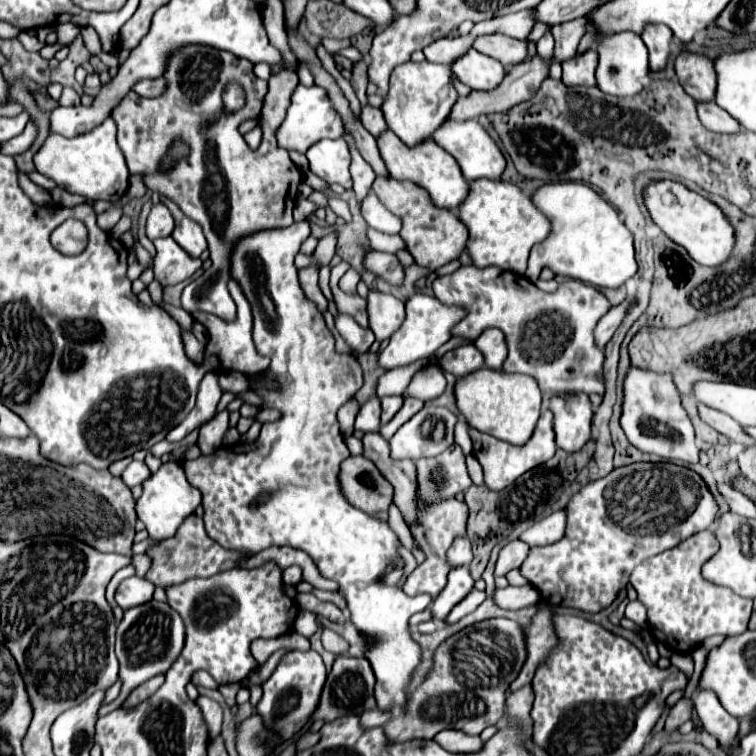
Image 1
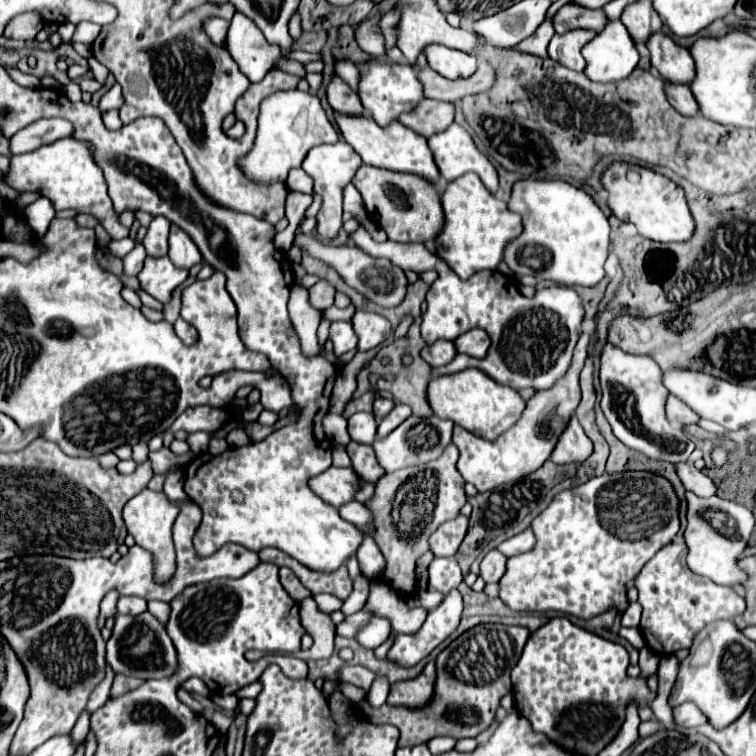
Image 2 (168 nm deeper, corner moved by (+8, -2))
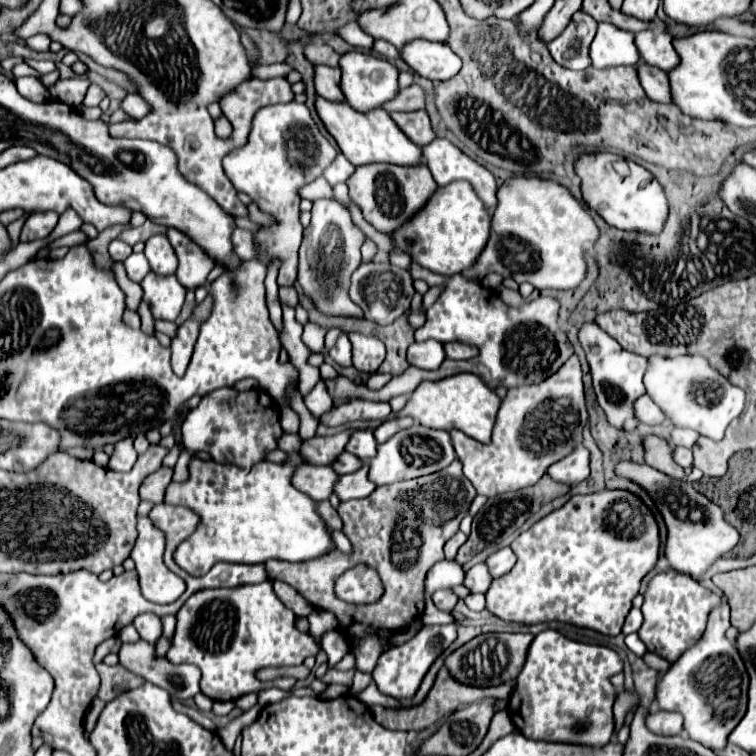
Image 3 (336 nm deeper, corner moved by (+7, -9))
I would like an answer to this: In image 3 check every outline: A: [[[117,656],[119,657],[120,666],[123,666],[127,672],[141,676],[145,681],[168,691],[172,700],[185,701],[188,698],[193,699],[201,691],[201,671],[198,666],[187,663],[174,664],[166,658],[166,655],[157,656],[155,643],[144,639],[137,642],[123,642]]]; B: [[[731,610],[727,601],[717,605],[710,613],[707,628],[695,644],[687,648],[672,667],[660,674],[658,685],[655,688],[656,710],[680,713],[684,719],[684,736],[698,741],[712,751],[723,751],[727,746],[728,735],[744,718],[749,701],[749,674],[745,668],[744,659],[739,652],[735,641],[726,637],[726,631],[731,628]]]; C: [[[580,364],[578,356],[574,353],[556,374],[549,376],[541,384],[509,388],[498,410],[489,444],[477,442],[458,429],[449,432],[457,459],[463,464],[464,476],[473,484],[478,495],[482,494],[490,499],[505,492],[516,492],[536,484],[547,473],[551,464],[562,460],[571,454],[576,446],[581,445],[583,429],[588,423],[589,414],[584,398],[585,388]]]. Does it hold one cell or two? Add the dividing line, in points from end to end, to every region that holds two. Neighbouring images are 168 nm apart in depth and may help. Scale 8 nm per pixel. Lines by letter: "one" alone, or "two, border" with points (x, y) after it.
A: one
B: one
C: one

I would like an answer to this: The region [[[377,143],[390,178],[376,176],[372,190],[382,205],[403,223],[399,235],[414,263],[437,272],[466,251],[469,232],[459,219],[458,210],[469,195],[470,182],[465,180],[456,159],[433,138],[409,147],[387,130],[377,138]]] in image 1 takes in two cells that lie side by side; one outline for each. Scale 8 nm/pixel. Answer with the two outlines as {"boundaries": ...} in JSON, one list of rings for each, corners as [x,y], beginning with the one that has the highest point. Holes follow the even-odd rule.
{"boundaries":[[[[387,130],[377,138],[377,143],[381,158],[390,173],[390,178],[396,179],[396,181],[410,181],[414,185],[422,187],[422,190],[429,194],[433,206],[458,214],[460,205],[469,195],[470,182],[465,180],[461,166],[456,159],[443,147],[437,145],[433,138],[419,143],[415,147],[409,147],[391,130]]],[[[376,176],[372,190],[382,205],[403,223],[399,235],[417,266],[437,272],[447,263],[459,259],[459,256],[466,251],[469,239],[467,226],[461,222],[458,214],[433,206],[429,194],[422,190],[422,187],[410,181],[396,181],[396,179]]]]}

